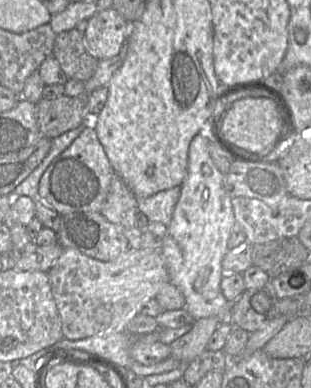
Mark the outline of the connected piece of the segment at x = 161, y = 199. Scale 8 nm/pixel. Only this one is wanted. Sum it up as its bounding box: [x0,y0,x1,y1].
[138,186,180,226]

